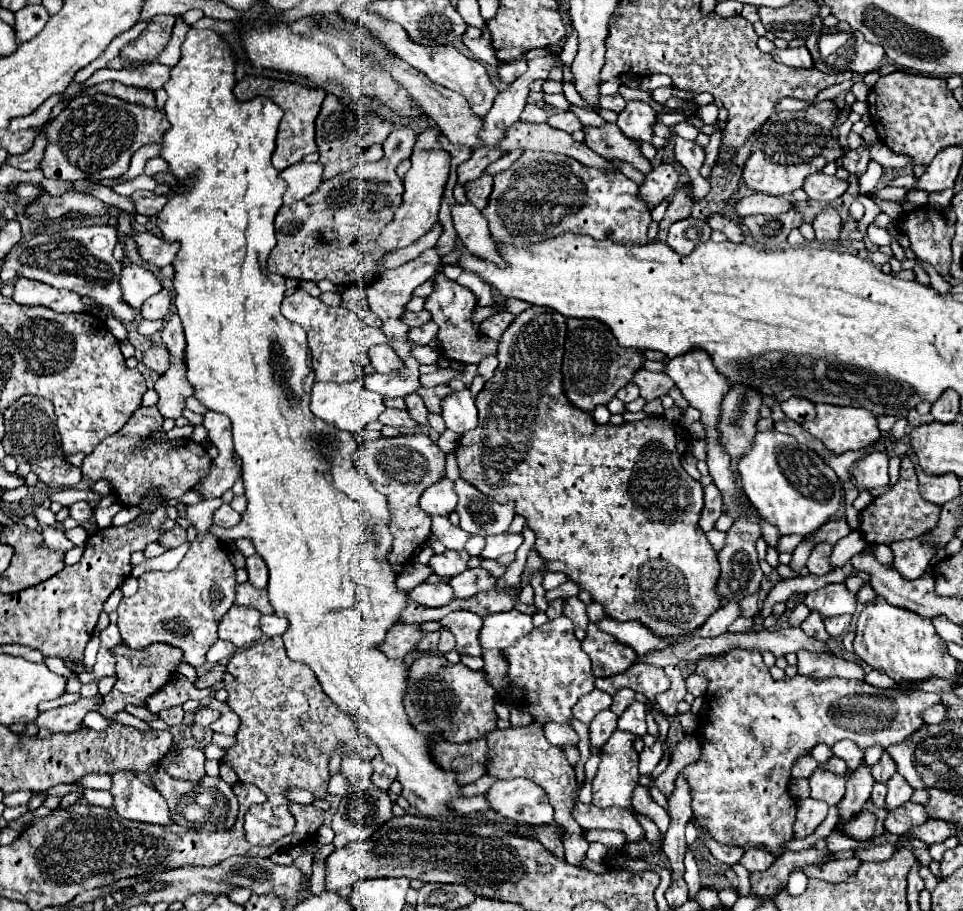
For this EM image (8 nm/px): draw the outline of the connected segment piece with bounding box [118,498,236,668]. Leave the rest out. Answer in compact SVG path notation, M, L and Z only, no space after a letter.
M222 498L202 500L188 506L186 518L196 526L198 540L172 572L146 572L138 578L138 592L124 598L118 606L118 628L122 640L130 648L144 648L152 642L166 642L184 652L184 660L198 668L206 662L206 652L218 640L218 624L236 594L236 568L228 560L226 546L208 538L214 510L222 506Z

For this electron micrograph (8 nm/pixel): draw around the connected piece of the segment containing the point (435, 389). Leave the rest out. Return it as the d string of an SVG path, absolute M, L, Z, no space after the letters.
M438 384L438 386L432 386L432 388L426 388L426 386L420 386L416 390L416 394L424 400L426 408L430 412L436 412L440 414L440 398L444 398L444 394L448 394L448 384Z

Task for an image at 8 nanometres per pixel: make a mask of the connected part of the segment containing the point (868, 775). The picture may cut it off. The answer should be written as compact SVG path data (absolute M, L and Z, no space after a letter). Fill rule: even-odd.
M860 764L856 770L852 770L846 778L846 794L838 804L838 810L842 812L842 818L850 818L854 812L860 812L864 802L870 798L872 792L872 772L870 766Z

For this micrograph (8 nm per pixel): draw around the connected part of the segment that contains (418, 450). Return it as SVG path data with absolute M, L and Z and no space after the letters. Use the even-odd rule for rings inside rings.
M406 434L396 438L380 438L374 442L362 442L356 454L358 466L368 474L372 486L388 498L392 510L390 530L394 536L394 548L388 560L392 564L406 564L430 536L430 516L420 508L420 494L446 476L444 452L424 434Z

